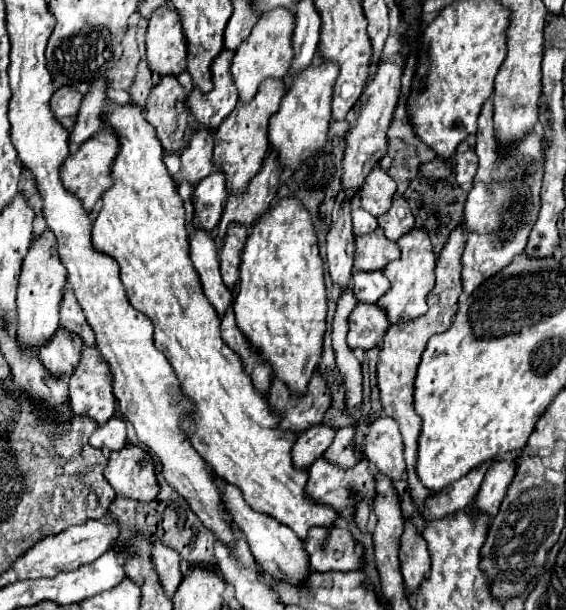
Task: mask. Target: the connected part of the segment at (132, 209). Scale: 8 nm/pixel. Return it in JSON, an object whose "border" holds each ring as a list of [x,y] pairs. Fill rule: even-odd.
{"border":[[[113,101],[109,103],[111,111],[105,115],[107,127],[113,127],[119,135],[121,151],[113,163],[113,187],[103,195],[103,209],[99,211],[93,223],[93,247],[101,253],[107,253],[117,259],[121,267],[121,283],[127,291],[129,303],[147,315],[155,327],[155,347],[167,357],[171,367],[175,369],[177,379],[181,381],[183,393],[193,399],[197,405],[197,413],[185,421],[185,431],[199,451],[207,465],[219,475],[219,487],[227,493],[227,511],[245,533],[245,539],[255,555],[255,561],[263,567],[265,573],[275,577],[277,581],[289,583],[299,587],[311,575],[309,555],[303,547],[307,533],[311,527],[325,527],[331,529],[339,519],[339,513],[323,503],[315,503],[305,493],[305,485],[309,479],[309,469],[295,469],[291,461],[291,449],[297,441],[297,435],[291,431],[279,429],[279,415],[271,411],[265,395],[255,389],[251,377],[247,377],[243,361],[239,353],[235,353],[223,339],[221,339],[221,319],[217,311],[211,307],[207,297],[203,295],[199,275],[189,259],[189,239],[185,241],[185,207],[183,199],[177,193],[177,185],[173,177],[167,173],[163,165],[163,147],[155,137],[155,129],[147,123],[143,111],[137,105],[117,107]]]}

